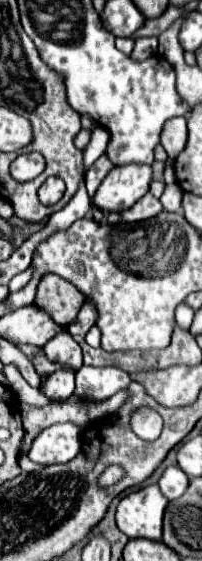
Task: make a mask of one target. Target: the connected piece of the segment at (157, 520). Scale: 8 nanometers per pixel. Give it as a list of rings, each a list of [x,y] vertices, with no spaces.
[[[156,484],[130,492],[118,504],[116,524],[128,538],[160,540],[166,504],[168,500]]]

